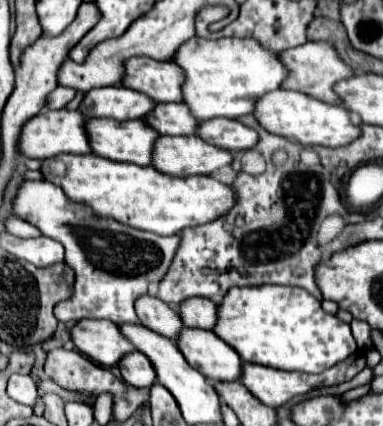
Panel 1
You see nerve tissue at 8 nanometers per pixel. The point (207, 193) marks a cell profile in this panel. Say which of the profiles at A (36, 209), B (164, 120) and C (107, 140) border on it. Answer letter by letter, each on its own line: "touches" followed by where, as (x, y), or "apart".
A: touches (104, 216)
B: apart
C: touches (119, 161)

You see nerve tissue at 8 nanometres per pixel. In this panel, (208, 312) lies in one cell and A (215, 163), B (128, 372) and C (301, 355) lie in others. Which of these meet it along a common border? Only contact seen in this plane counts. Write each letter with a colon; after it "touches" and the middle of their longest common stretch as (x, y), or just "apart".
A: apart
B: apart
C: touches (216, 317)

